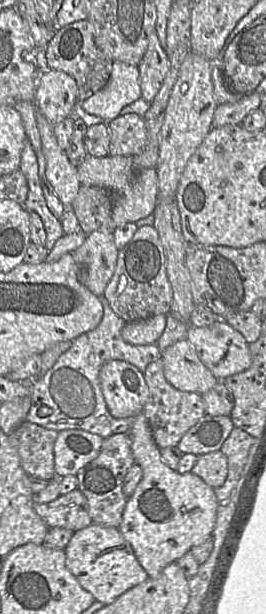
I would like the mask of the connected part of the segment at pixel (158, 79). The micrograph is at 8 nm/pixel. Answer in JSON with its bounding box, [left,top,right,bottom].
[138,33,170,103]

